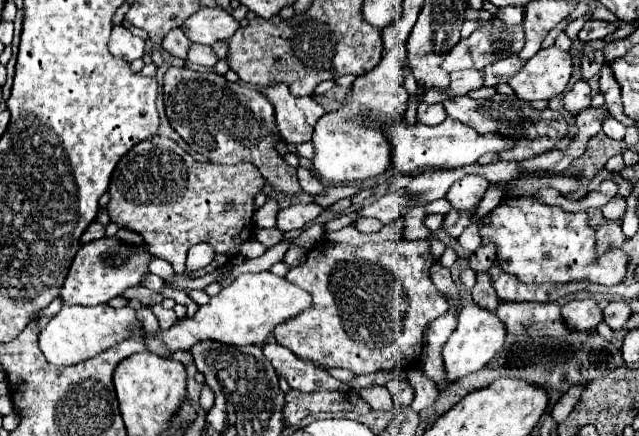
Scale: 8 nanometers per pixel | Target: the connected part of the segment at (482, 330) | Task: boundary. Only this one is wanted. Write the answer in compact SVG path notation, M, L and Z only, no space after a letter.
M467 303L465 307L461 307L459 325L443 347L445 383L455 383L465 375L483 369L495 357L495 353L501 349L503 341L505 341L505 327L503 327L503 323L499 323L497 315L491 315L491 313L475 307L473 303Z

